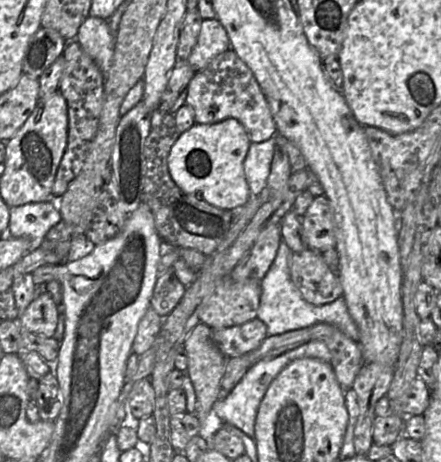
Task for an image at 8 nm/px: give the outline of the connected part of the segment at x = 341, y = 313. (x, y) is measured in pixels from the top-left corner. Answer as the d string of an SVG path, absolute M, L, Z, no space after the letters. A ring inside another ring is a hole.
M282 238L274 262L265 277L262 279L262 293L257 318L266 324L268 335L279 335L324 322L336 326L346 336L358 343L358 329L348 312L343 296L324 305L313 305L301 296L300 292L291 280L289 264L292 254L293 252Z

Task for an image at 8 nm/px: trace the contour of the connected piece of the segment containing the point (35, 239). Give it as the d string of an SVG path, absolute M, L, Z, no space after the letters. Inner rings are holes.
M57 201L28 203L10 207L8 235L14 238L26 237L32 242L32 250L41 246L48 231L62 220Z

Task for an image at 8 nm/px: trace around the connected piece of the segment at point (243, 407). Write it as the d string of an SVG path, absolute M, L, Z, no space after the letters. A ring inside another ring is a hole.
M310 340L273 359L264 359L254 363L243 378L224 399L218 399L213 405L212 420L219 424L231 424L242 430L255 442L255 421L260 403L274 378L292 361L300 358L317 358L331 363L331 353L321 340Z

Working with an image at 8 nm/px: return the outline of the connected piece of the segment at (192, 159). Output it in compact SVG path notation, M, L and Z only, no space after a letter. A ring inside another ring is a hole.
M237 119L195 124L181 134L170 151L170 175L185 193L194 194L215 207L232 210L243 206L251 197L244 172L244 161L251 143L244 126Z

